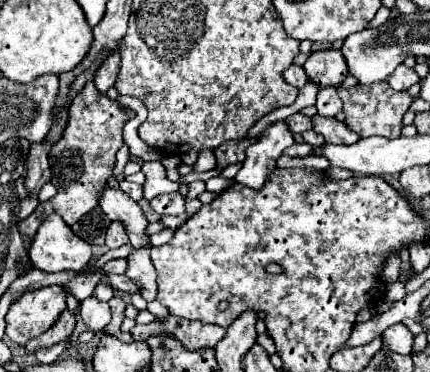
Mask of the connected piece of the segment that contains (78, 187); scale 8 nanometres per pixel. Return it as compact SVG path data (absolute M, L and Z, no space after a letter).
M87 81L81 93L71 101L69 109L69 119L67 127L61 135L61 139L51 147L49 151L49 163L53 171L51 183L59 189L57 195L45 203L39 203L37 209L21 219L17 223L19 233L27 237L29 241L35 237L39 225L51 215L59 213L59 217L67 223L73 225L77 223L85 213L89 213L93 207L97 207L97 197L99 189L107 185L107 179L113 173L115 167L115 153L123 147L123 125L135 115L133 111L121 107L117 101L109 99L101 91L97 91L93 81Z

